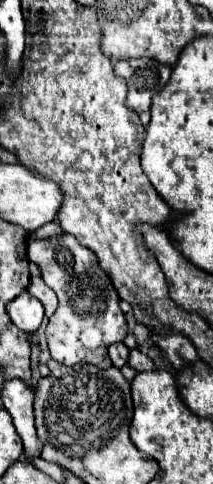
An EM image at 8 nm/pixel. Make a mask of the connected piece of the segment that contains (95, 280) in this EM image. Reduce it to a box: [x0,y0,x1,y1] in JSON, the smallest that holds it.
[28,234,128,368]

